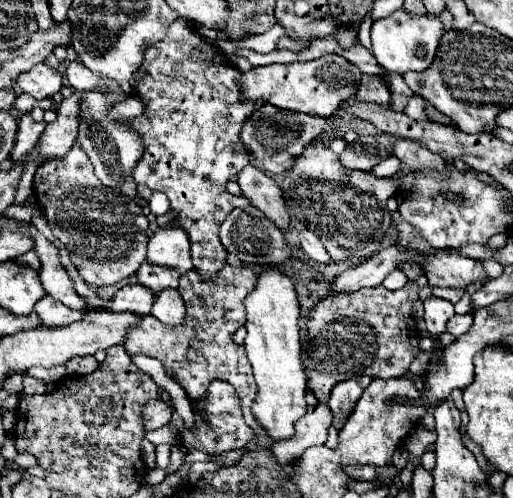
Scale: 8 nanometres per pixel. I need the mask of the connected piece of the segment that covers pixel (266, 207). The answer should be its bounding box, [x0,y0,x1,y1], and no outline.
[237,164,289,230]

